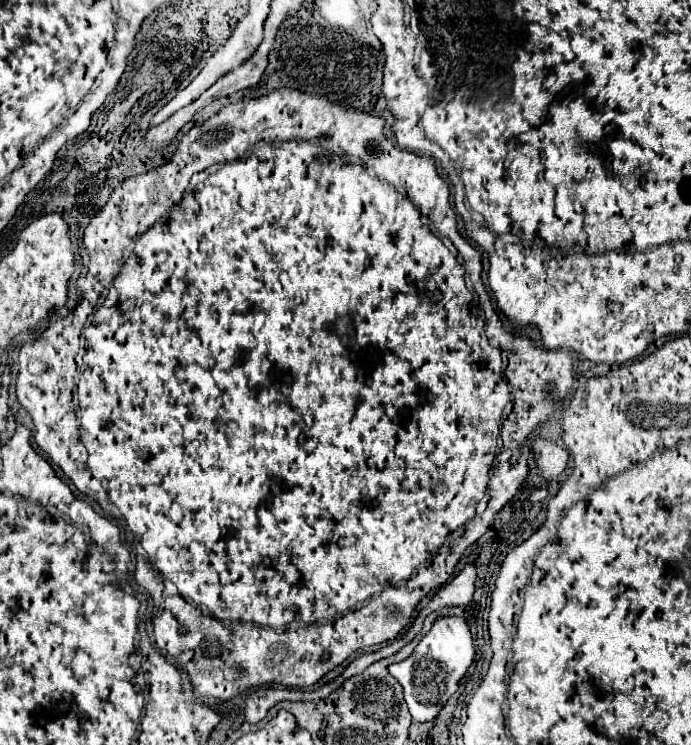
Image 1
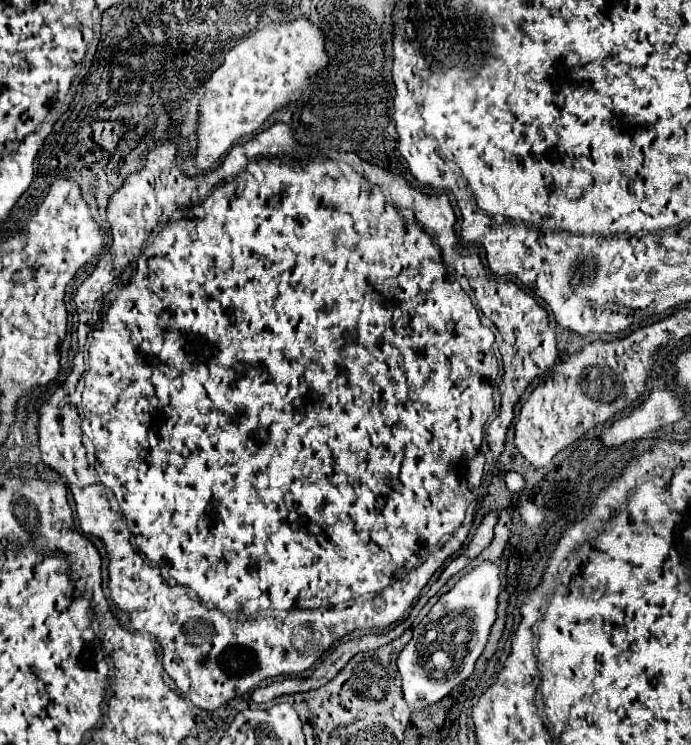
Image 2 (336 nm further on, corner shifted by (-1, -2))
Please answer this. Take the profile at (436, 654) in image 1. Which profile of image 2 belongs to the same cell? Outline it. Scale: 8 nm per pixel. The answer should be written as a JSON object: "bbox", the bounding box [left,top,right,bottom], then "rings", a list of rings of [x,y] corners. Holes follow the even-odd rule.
{"bbox":[397,561,499,711],"rings":[[[485,561],[463,575],[451,591],[441,595],[429,615],[413,627],[413,637],[397,659],[403,679],[403,695],[411,709],[419,711],[441,701],[453,687],[473,673],[473,665],[481,657],[489,639],[489,629],[495,623],[499,587],[499,567],[493,561]]]}

